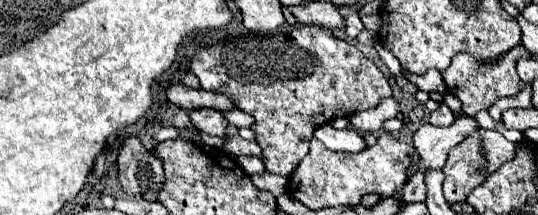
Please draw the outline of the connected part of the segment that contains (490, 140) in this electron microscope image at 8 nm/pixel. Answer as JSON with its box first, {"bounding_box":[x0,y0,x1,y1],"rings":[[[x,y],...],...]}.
{"bounding_box":[481,129,515,175],"rings":[[[481,129],[481,149],[485,155],[485,175],[493,173],[493,167],[501,167],[505,161],[513,159],[515,143],[507,141],[495,129]]]}

